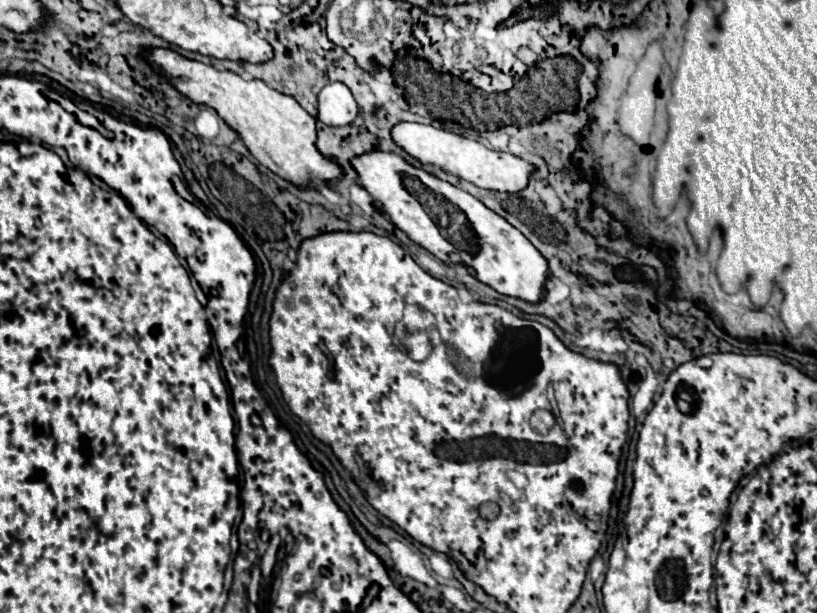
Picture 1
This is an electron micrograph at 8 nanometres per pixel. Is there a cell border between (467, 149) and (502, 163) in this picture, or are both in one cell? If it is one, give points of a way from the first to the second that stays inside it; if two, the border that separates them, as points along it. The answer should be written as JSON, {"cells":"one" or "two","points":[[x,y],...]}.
{"cells":"one","points":[[485,161]]}

